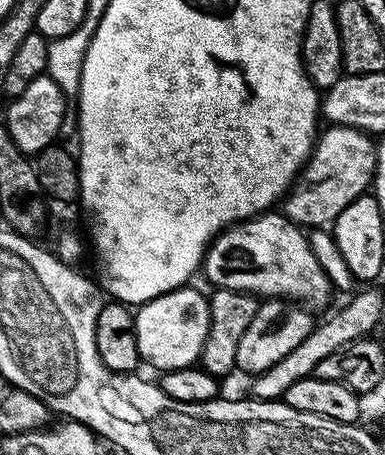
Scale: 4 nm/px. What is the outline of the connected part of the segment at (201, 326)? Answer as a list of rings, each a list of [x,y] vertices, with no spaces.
[[[185,284],[178,290],[166,292],[135,311],[138,352],[156,372],[186,368],[200,361],[202,344],[206,344],[206,332],[210,328],[210,308],[208,298],[190,287]]]

